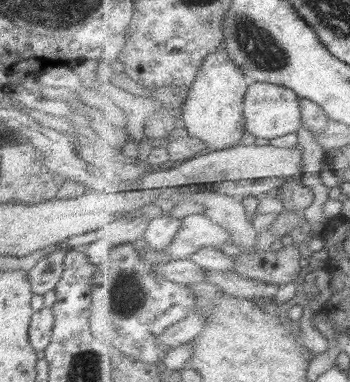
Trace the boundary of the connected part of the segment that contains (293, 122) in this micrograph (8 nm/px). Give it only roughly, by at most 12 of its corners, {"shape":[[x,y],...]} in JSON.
{"shape":[[252,81],[247,131],[274,140],[305,127],[297,91]]}

